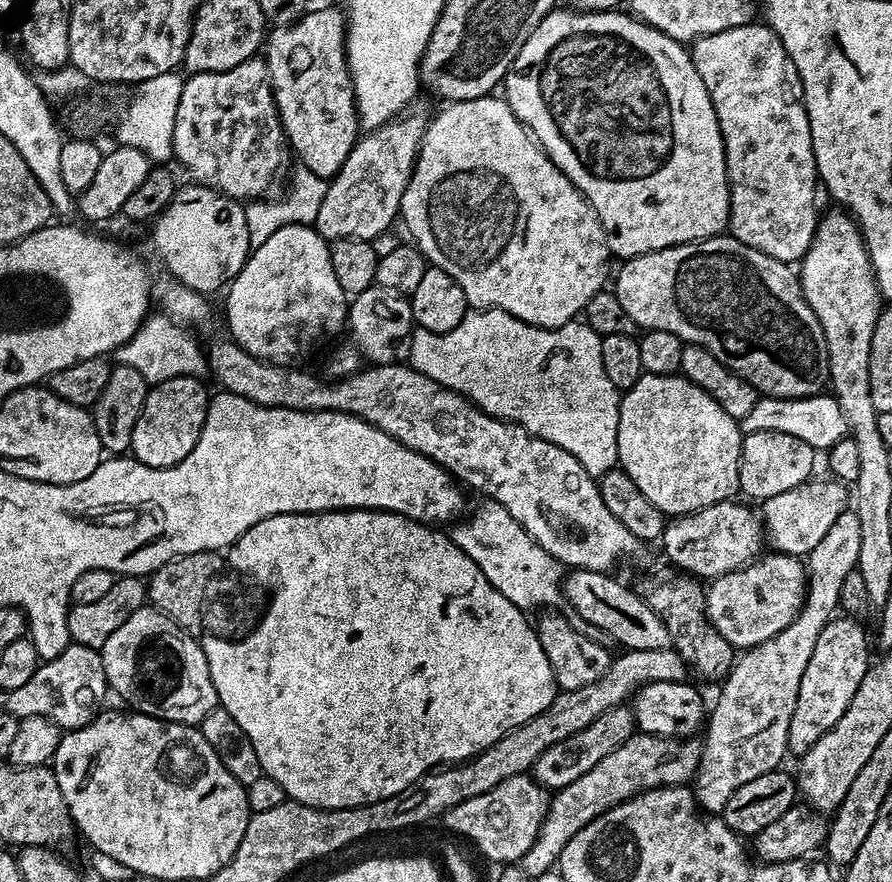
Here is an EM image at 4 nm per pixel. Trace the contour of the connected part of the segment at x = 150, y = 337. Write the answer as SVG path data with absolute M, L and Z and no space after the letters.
M149 315L148 319L140 325L140 329L122 347L116 349L115 359L138 370L138 374L142 374L142 378L150 386L179 376L199 377L200 371L205 371L206 368L206 356L202 348L200 352L195 338L188 333L191 331L185 330L167 315L159 315Z

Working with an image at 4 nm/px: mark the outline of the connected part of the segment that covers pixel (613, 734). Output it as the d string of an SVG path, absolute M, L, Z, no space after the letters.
M621 706L606 710L606 714L594 718L590 726L586 726L584 730L578 730L578 734L562 742L554 742L554 746L550 746L550 750L543 752L532 765L531 775L536 783L549 790L559 790L570 786L574 778L582 778L586 770L594 770L594 766L598 766L598 762L602 762L606 754L618 750L618 746L622 746L622 742L626 742L636 731L631 707Z

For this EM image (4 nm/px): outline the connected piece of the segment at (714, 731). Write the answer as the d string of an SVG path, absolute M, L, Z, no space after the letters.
M846 510L838 516L834 526L830 526L826 538L808 552L806 591L800 613L774 638L756 648L741 651L735 657L732 671L723 677L721 684L724 685L716 696L716 705L713 708L711 705L706 716L700 764L694 777L696 803L705 813L723 813L726 802L730 802L738 786L746 786L746 782L762 778L762 774L777 771L783 765L780 763L784 756L789 755L790 718L794 718L798 686L802 674L806 674L806 662L810 662L810 654L814 654L818 634L822 634L837 611L846 574L856 570L861 543L858 514L855 510Z

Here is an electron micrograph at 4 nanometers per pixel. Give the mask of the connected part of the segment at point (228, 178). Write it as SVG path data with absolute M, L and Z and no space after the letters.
M253 58L242 62L242 66L234 66L234 70L222 70L221 72L194 72L184 80L182 98L178 98L178 110L174 114L174 138L172 139L172 154L175 163L180 163L188 171L188 180L202 184L206 188L212 188L223 196L230 196L233 200L252 202L260 196L272 184L272 179L280 172L284 159L290 156L290 144L284 135L284 128L280 125L280 115L276 109L276 103L272 97L272 83L268 77L268 66L263 59Z

